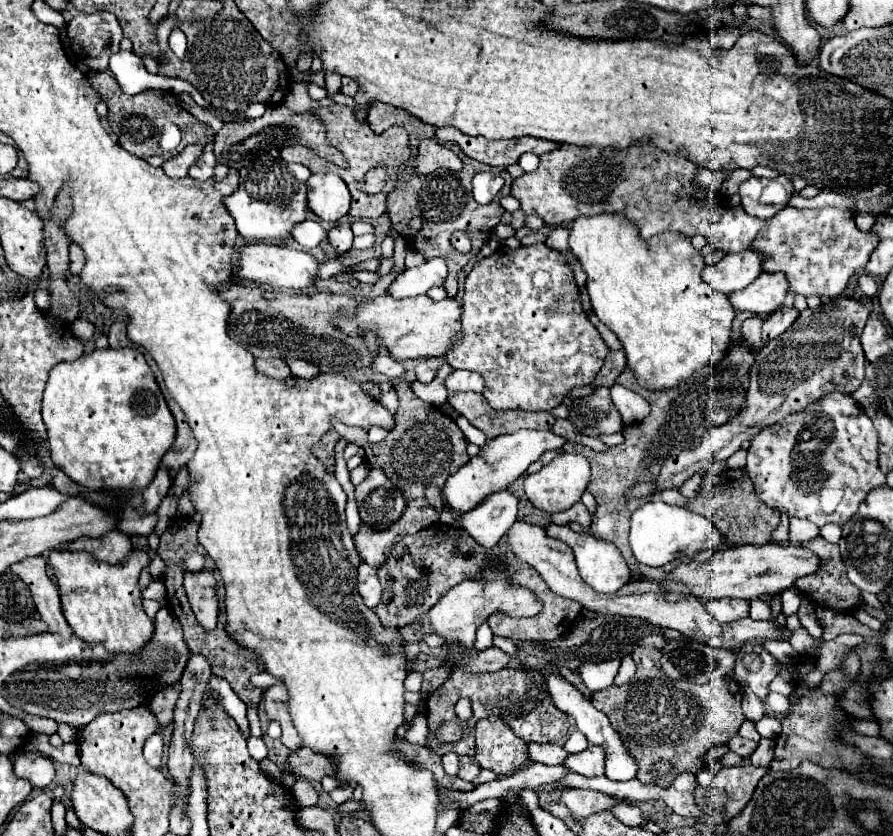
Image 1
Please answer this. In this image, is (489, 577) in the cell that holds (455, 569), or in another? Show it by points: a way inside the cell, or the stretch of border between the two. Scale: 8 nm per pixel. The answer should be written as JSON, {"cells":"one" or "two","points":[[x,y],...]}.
{"cells":"two","points":[[428,613],[440,601],[440,598],[443,598],[454,586],[457,586],[464,580],[474,579],[483,570],[483,567],[494,558]]}

